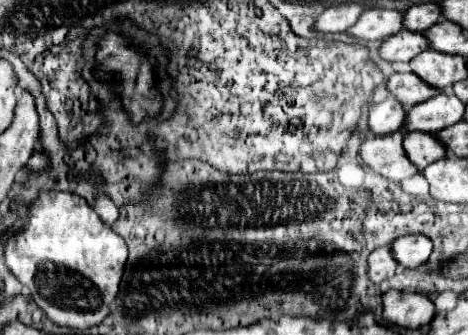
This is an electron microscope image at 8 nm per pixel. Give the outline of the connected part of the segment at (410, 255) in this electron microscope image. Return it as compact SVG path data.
M409 233L409 235L397 237L393 241L391 249L393 249L395 259L403 267L419 267L429 259L429 255L433 251L433 241L427 235Z

